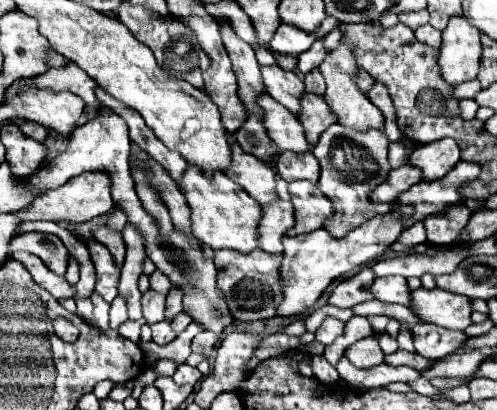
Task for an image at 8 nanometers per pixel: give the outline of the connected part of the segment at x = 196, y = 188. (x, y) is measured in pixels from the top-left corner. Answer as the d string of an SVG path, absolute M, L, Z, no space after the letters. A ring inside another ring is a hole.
M194 165L186 167L186 173L176 181L178 189L186 197L186 203L190 207L190 221L192 221L192 233L196 239L200 239L210 249L236 249L242 253L250 253L258 247L258 221L260 221L260 205L254 201L238 183L230 181L222 171L214 171L210 179L204 177L202 169L196 169Z

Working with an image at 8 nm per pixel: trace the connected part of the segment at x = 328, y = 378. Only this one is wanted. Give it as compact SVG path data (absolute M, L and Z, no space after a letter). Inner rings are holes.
M312 355L312 371L324 385L335 385L340 379L338 371L324 359L324 355Z

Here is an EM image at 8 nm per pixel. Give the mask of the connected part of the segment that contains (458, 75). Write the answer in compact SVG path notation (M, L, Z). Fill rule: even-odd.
M452 17L444 35L438 55L442 79L448 85L460 85L478 75L480 69L480 33L464 17Z

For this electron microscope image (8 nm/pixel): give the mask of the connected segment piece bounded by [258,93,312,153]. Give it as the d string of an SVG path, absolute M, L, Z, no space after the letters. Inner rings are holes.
M262 93L258 99L262 109L262 121L266 125L268 137L278 145L280 151L304 153L312 149L304 137L304 127L294 113L290 113L284 105L278 105L268 93Z

